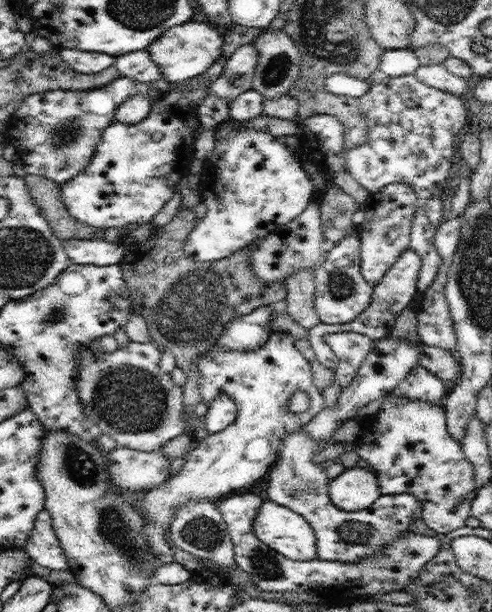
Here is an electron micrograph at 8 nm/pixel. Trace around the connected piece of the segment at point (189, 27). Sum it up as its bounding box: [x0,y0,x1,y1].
[147,21,223,83]

